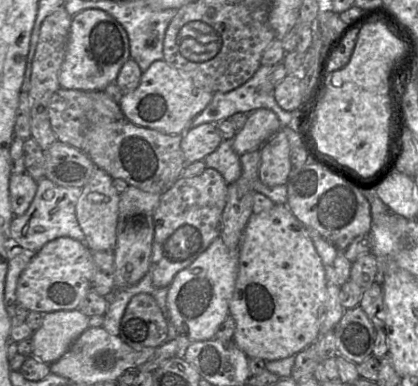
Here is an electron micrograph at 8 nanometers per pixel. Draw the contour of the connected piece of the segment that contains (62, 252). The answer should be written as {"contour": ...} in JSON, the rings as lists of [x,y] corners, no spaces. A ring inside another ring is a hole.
{"contour":[[[59,237],[45,244],[21,273],[17,283],[17,301],[29,311],[42,314],[76,310],[91,290],[94,272],[92,251],[85,242]]]}

